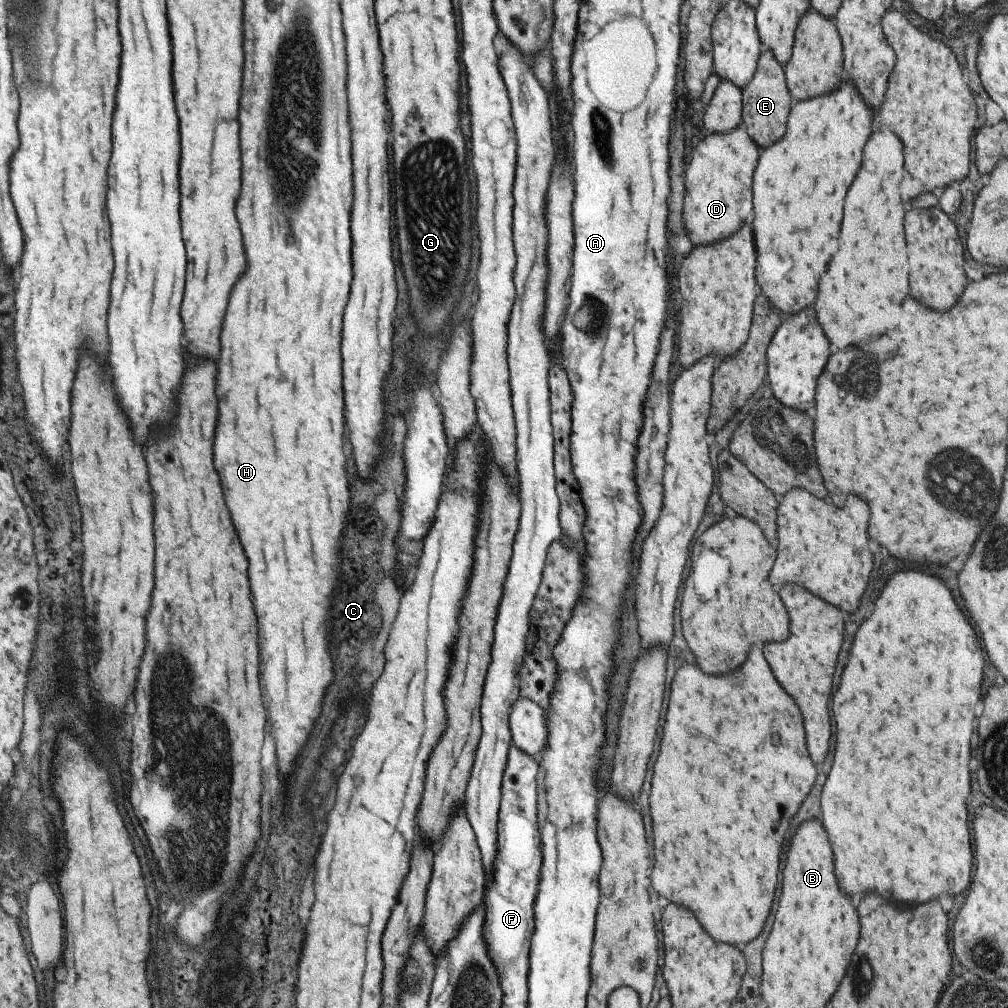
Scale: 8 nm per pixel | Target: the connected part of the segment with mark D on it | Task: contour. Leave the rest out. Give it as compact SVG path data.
M743 127L726 133L711 133L691 150L683 172L683 208L681 218L693 246L725 240L733 234L751 212L751 174L757 162L757 148Z

